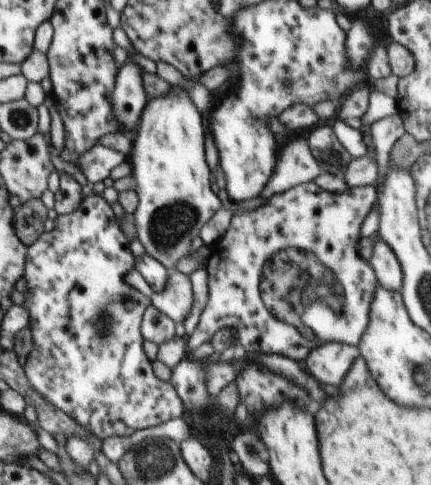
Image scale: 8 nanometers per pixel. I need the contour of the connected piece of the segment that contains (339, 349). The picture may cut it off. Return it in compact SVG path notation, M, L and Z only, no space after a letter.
M339 342L322 343L310 351L306 359L307 370L322 384L340 386L358 355L357 346Z

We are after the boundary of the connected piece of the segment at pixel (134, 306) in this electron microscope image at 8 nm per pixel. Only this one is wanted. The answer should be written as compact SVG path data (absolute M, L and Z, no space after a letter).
M84 196L80 209L76 209L69 215L58 215L54 222L55 227L52 231L44 231L40 238L28 247L23 274L23 277L28 282L24 291L26 295L24 306L28 307L31 316L28 327L32 330L34 341L33 348L29 355L26 356L27 362L23 367L31 385L42 396L45 396L46 400L54 403L54 406L69 414L70 418L73 418L82 428L91 430L100 440L104 440L108 436L120 436L127 439L136 430L144 430L144 428L150 428L150 426L156 426L184 416L185 406L174 386L170 382L160 380L154 374L152 361L144 353L141 322L143 321L145 310L151 305L151 298L126 283L124 279L126 274L135 268L135 253L130 249L129 240L122 233L120 225L118 225L119 218L114 215L111 205L102 196Z

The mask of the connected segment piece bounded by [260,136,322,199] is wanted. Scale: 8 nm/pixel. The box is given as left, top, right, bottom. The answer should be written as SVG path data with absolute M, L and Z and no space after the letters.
M297 136L280 148L271 180L260 197L268 199L293 186L313 181L321 171L308 141Z

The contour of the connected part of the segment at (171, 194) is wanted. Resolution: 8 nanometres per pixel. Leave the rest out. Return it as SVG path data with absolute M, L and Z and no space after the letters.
M173 87L174 92L169 92L164 98L147 100L147 105L142 111L137 122L137 128L132 136L133 149L128 157L132 166L132 174L136 181L139 203L133 213L138 239L143 245L143 252L161 262L167 270L176 271L176 263L180 258L190 256L192 242L199 236L200 229L220 208L222 201L210 184L211 170L206 161L204 149L204 120L196 105L188 98L188 94L180 87Z

